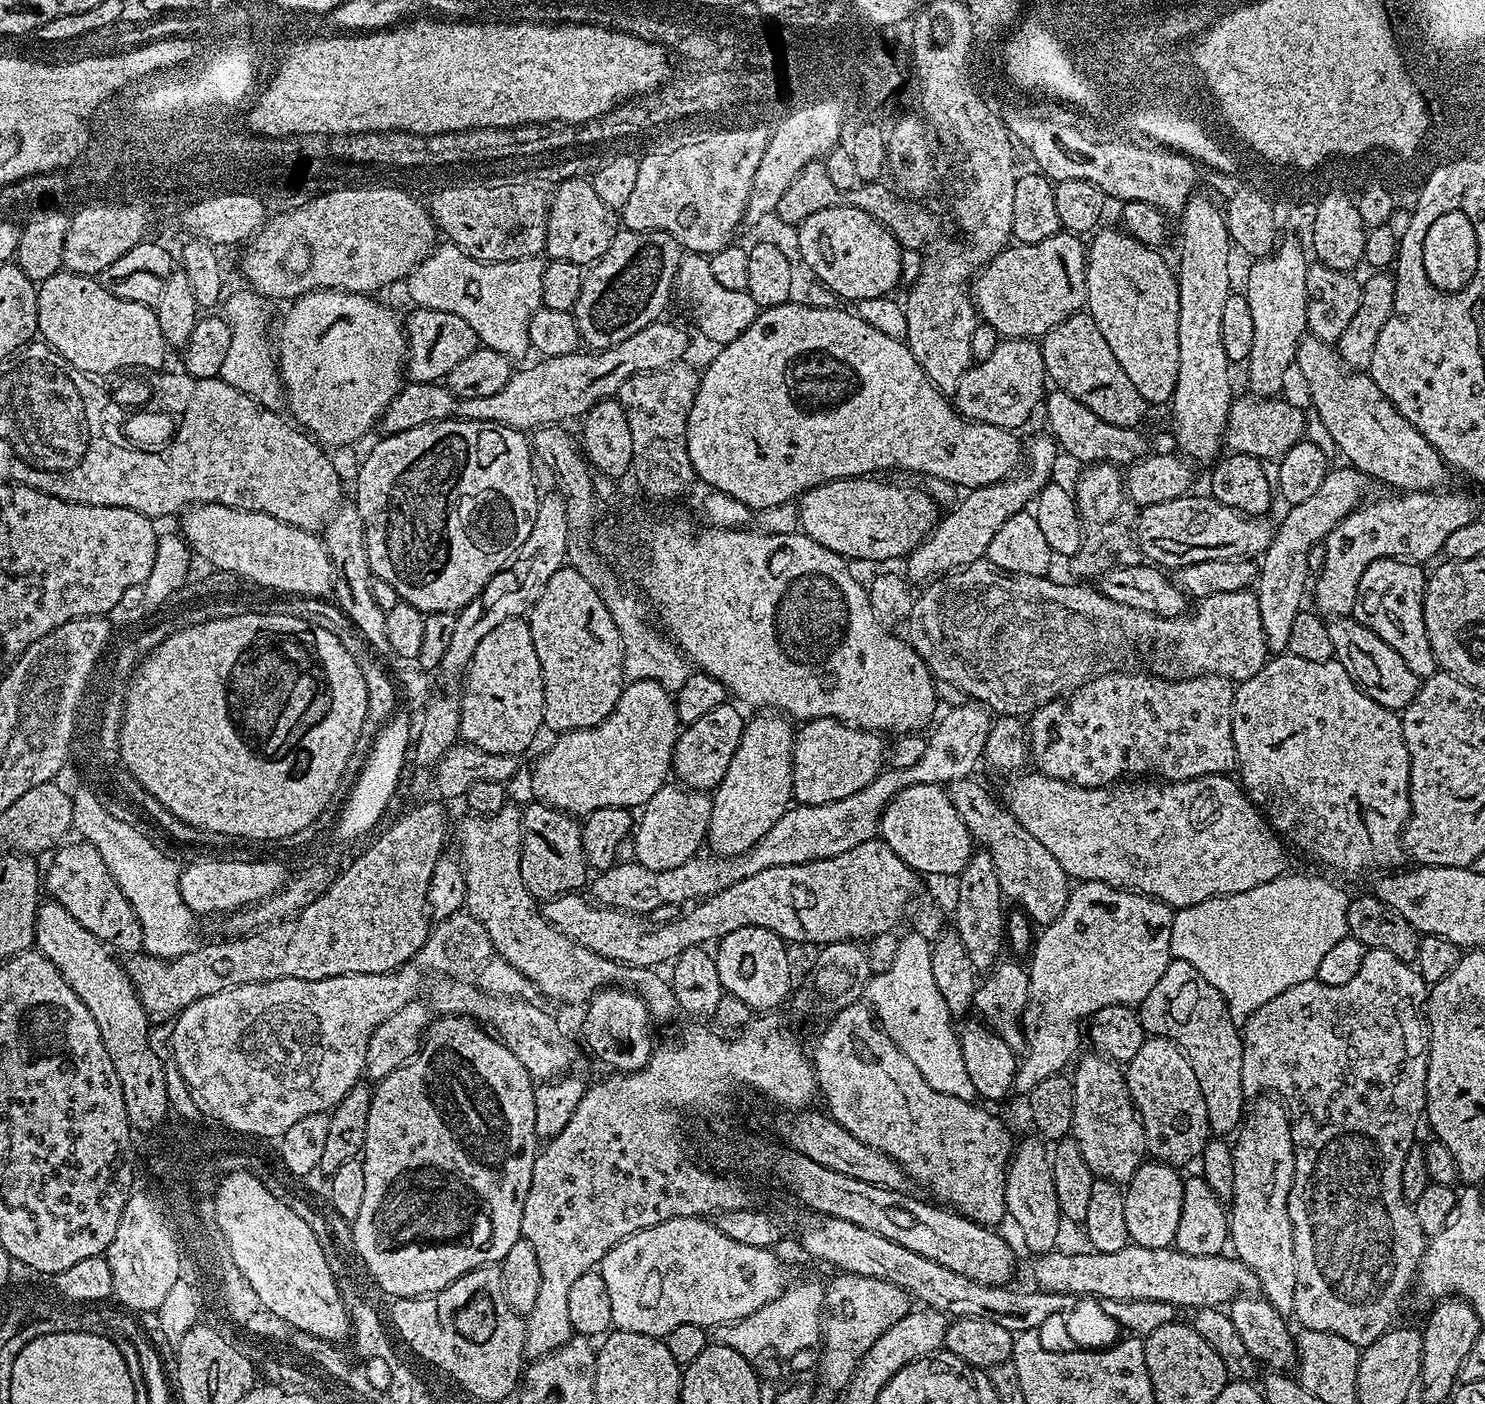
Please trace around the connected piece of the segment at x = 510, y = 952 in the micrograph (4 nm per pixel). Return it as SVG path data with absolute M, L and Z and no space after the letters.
M512 802L505 803L502 810L493 816L465 815L465 820L457 826L460 835L459 859L466 869L467 901L466 910L479 924L483 924L486 934L490 934L493 953L499 959L505 960L517 973L520 972L541 992L552 1000L565 1000L568 1004L583 1005L597 991L598 986L604 986L608 979L618 971L617 965L601 956L592 956L592 980L580 981L580 964L576 961L577 945L567 936L563 936L557 928L552 927L544 919L544 913L538 907L538 902L526 890L520 873L520 817L521 809L515 808Z

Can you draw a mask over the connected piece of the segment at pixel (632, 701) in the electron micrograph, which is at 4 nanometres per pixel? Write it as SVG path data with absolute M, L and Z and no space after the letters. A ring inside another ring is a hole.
M657 681L625 683L622 694L610 714L598 726L561 732L536 760L532 768L532 792L541 804L549 804L569 816L583 818L603 808L639 809L654 796L672 772L672 755L681 722L676 717L676 701Z

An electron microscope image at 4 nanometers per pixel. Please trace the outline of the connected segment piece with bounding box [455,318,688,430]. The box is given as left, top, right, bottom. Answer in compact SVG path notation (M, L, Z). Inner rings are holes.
M667 319L655 320L650 326L638 330L638 334L630 334L626 342L617 348L596 350L577 350L570 354L562 354L558 358L543 357L540 364L532 364L529 368L513 371L512 377L498 390L498 394L490 394L490 398L466 398L456 401L455 415L461 420L477 420L478 422L498 422L502 426L510 426L521 430L535 430L541 426L556 426L560 420L572 420L583 417L595 404L615 397L620 384L635 372L653 372L671 364L681 363L685 359L684 351L688 348L688 336L676 324L667 324Z

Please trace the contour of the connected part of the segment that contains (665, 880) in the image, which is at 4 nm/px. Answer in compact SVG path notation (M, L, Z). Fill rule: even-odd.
M979 702L964 703L968 704L960 704L957 708L950 709L944 717L939 717L940 725L938 720L931 729L933 732L932 736L927 737L926 751L919 762L914 762L914 766L883 769L869 786L864 786L862 790L836 803L816 807L789 807L782 818L748 852L740 852L734 856L700 854L688 859L681 866L662 871L652 871L635 860L618 862L597 875L599 877L592 886L592 892L590 891L591 897L605 907L614 907L640 916L644 913L644 916L648 916L659 906L683 905L713 896L714 893L728 889L735 882L750 878L761 870L825 860L836 857L864 841L875 839L885 806L902 789L918 784L947 786L958 778L977 771L976 763L981 763L994 716Z

